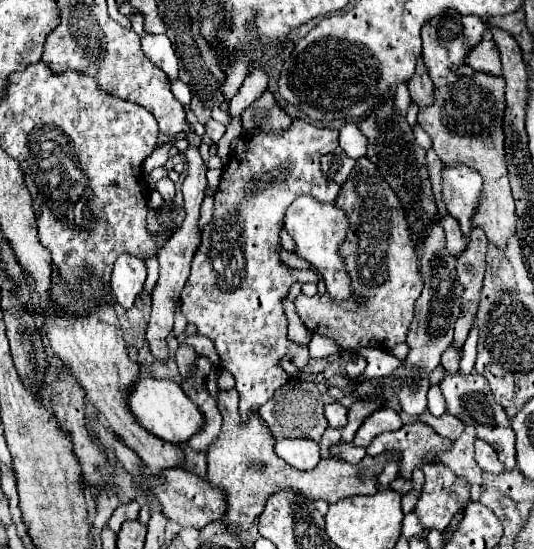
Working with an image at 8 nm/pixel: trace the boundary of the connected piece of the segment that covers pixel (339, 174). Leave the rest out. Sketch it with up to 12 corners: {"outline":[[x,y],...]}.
{"outline":[[341,147],[321,157],[321,171],[339,185],[355,167]]}

